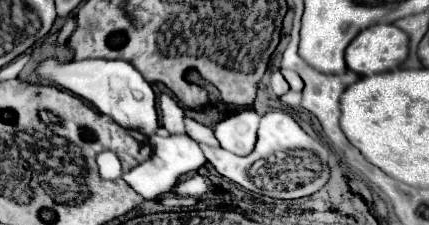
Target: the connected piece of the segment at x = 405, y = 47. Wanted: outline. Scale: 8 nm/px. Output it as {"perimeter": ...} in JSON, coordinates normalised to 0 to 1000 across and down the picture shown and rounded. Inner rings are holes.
{"perimeter":[[[916,107],[846,133],[804,222],[804,284],[841,338],[930,302],[953,240],[953,160]]]}

